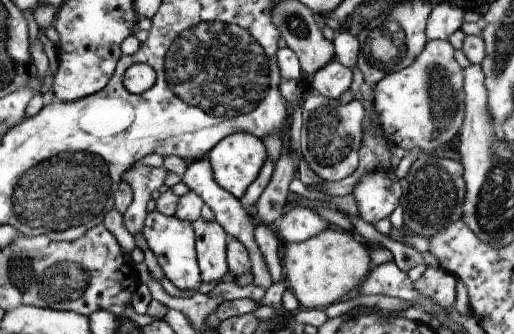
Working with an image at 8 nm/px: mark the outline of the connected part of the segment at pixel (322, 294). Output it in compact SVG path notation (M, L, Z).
M329 228L300 243L281 244L281 265L287 288L293 292L302 309L326 309L333 303L350 297L373 267L371 257L367 255L367 246L357 236L338 228Z

